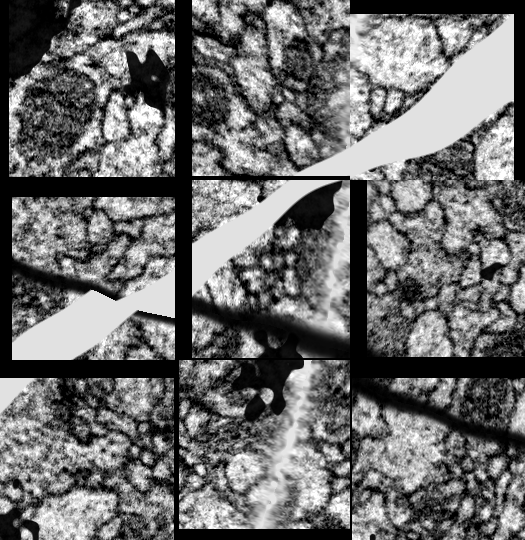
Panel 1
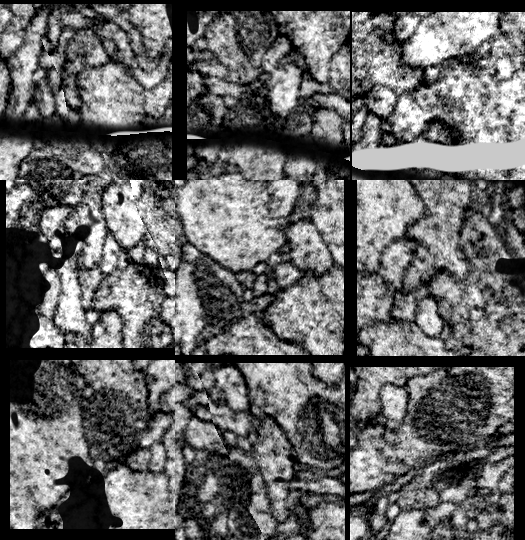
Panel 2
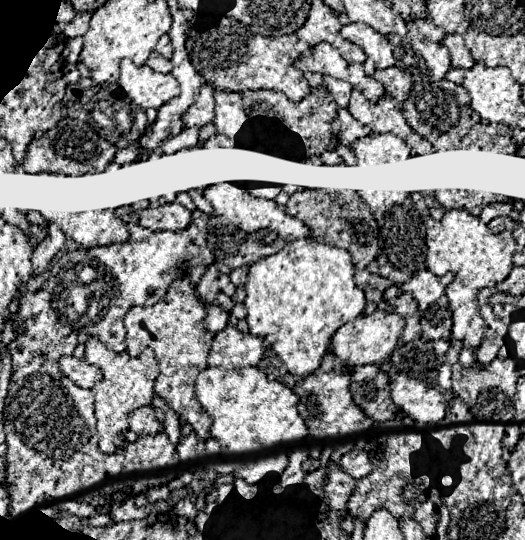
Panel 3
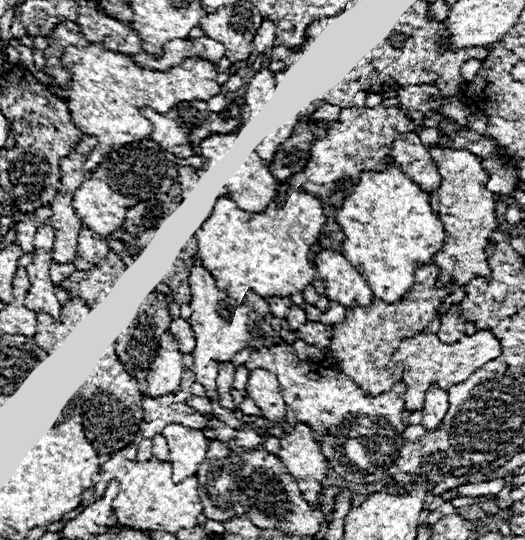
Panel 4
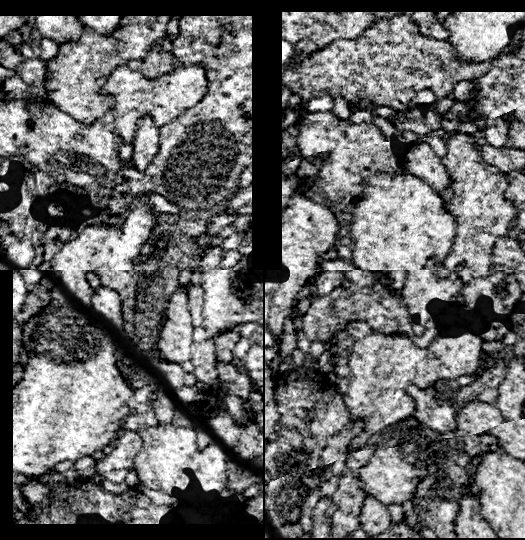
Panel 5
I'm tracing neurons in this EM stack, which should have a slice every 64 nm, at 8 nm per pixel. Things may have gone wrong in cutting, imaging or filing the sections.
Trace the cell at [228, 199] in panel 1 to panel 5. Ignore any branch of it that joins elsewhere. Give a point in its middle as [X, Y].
[81, 69]

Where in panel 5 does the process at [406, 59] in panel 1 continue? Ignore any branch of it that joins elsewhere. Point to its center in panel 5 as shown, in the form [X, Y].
[168, 461]

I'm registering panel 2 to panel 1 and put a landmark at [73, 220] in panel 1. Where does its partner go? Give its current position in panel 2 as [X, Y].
[456, 330]

